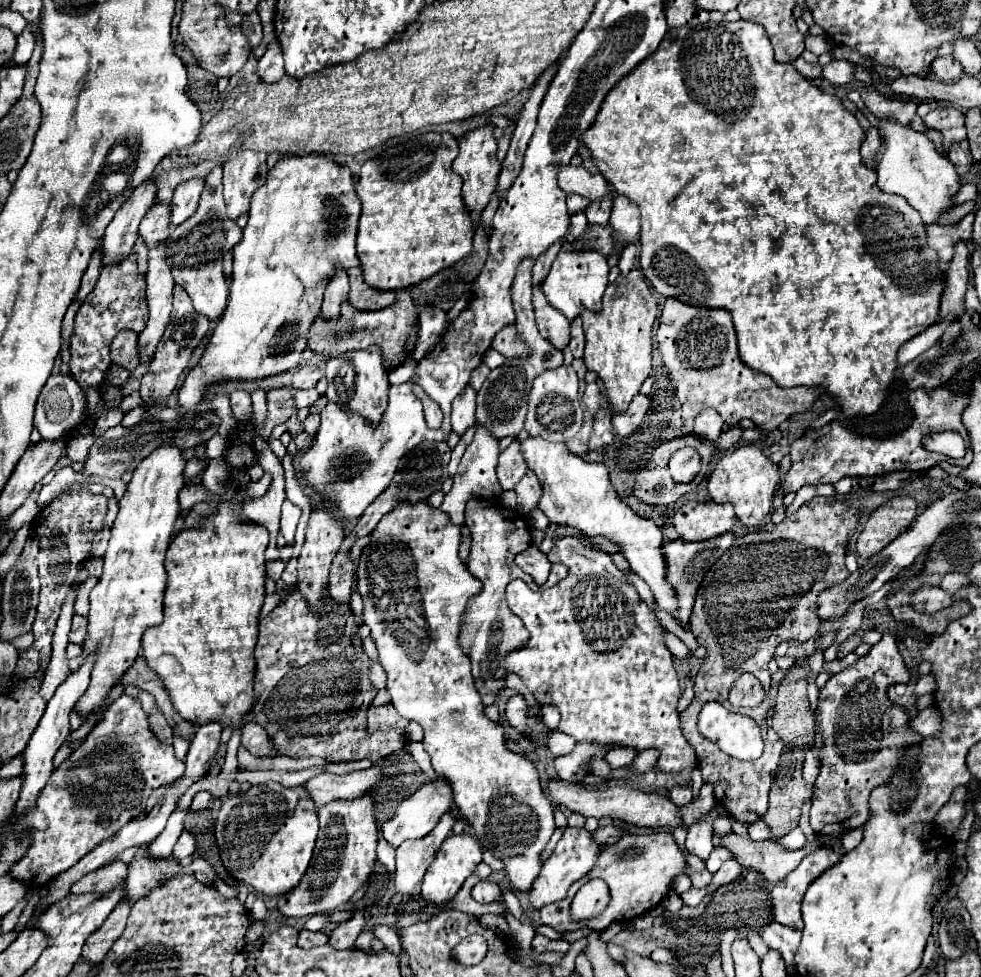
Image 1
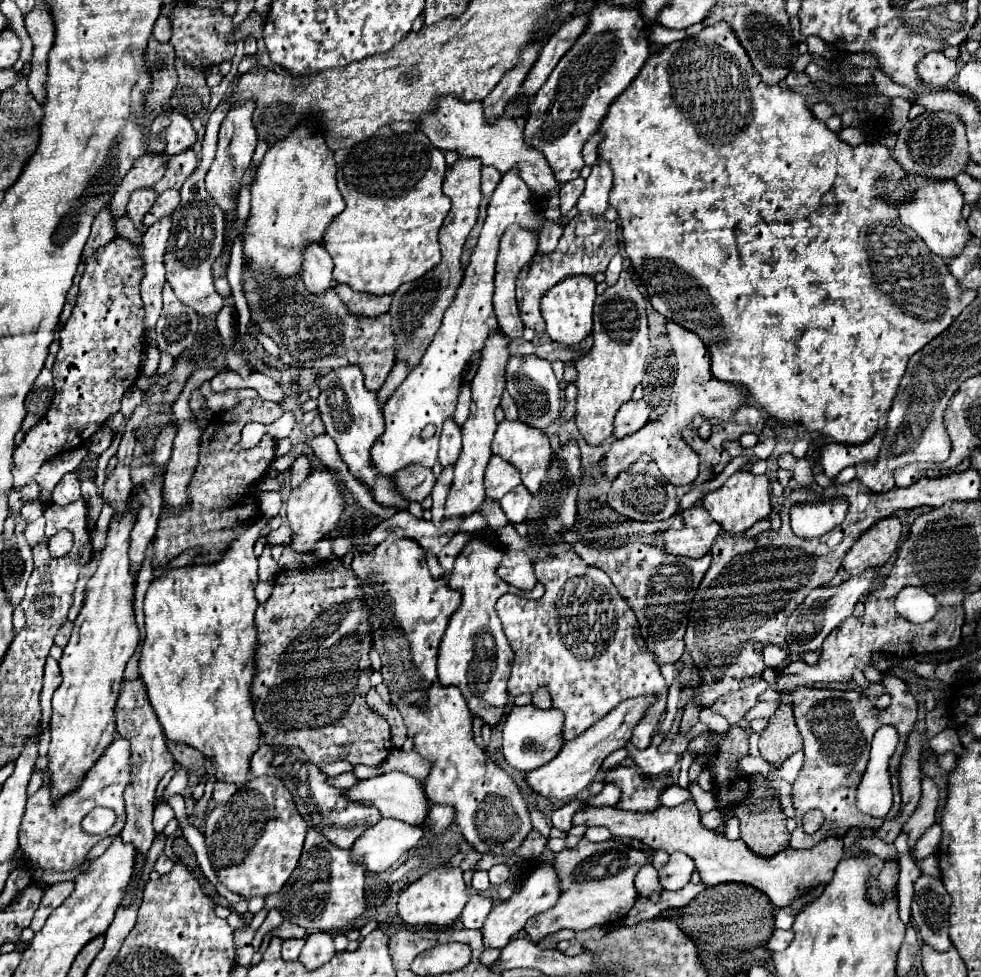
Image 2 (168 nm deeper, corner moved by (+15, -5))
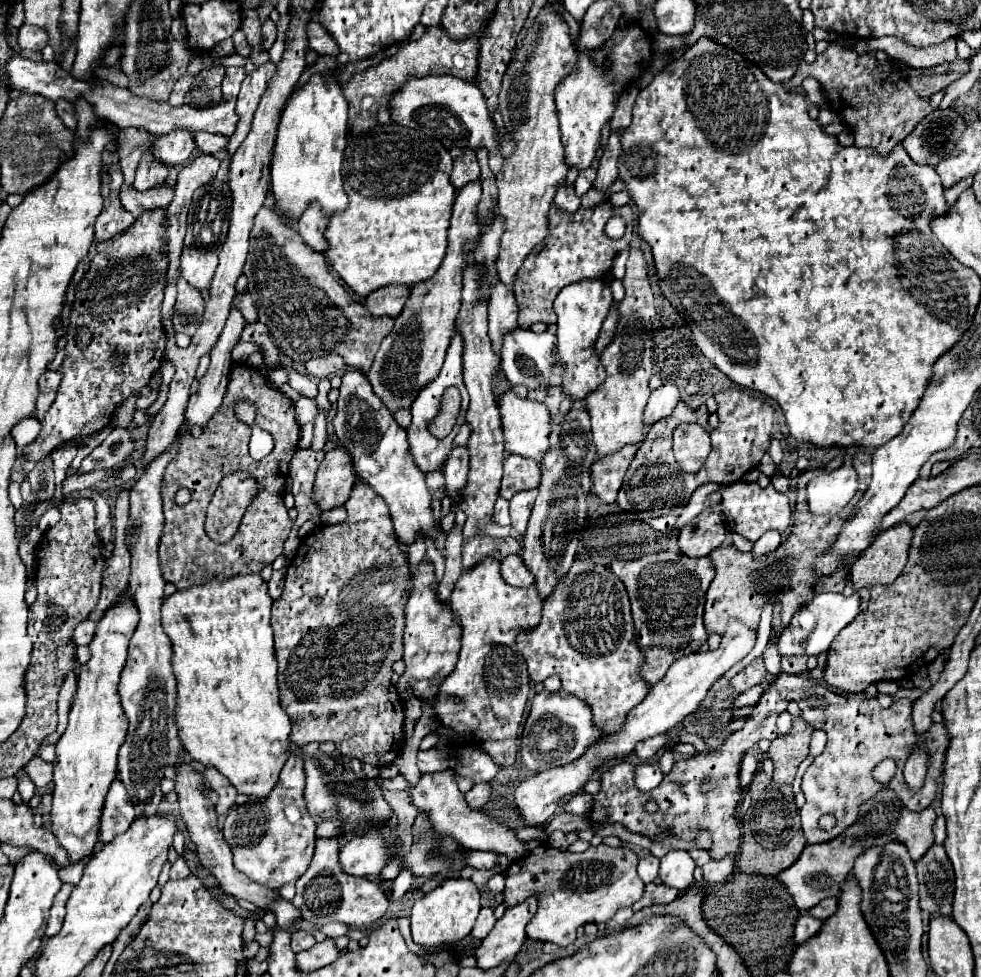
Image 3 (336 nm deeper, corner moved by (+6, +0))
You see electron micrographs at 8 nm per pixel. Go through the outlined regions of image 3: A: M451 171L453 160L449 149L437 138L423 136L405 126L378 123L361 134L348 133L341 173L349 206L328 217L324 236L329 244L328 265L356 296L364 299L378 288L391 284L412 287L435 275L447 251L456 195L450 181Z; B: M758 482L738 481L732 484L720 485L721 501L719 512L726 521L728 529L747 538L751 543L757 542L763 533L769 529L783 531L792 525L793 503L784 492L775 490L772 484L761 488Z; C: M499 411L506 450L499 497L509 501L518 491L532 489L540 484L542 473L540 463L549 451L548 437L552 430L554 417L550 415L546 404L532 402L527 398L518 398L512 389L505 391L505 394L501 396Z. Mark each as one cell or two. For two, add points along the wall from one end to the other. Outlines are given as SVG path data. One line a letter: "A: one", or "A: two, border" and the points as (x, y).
A: one
B: one
C: two, border (506, 454), (516, 453), (532, 459), (539, 465)

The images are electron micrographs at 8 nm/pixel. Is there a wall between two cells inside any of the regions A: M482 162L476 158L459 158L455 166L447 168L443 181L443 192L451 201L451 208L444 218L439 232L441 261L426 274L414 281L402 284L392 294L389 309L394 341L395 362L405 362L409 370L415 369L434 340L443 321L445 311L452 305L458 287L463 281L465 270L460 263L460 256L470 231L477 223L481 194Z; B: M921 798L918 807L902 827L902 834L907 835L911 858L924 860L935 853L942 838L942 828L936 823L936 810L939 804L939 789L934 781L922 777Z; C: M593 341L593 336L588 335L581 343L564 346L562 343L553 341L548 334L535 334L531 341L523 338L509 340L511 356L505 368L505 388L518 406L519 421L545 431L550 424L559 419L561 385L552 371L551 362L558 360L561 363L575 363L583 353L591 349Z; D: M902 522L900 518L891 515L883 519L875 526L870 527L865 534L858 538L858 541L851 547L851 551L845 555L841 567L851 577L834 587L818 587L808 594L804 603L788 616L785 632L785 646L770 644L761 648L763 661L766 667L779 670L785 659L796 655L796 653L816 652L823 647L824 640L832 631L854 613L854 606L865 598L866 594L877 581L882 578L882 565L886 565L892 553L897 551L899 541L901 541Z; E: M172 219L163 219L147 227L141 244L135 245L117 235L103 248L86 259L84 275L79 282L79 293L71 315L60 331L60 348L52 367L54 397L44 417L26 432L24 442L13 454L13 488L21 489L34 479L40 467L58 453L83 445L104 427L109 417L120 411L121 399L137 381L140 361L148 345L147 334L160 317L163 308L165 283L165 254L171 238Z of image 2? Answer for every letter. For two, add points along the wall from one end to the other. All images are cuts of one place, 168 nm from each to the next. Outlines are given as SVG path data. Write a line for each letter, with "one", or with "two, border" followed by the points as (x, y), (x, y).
A: one
B: two, border (935, 822), (919, 837), (910, 851)
C: two, border (511, 355), (532, 353), (550, 362)
D: two, border (881, 568), (869, 567), (863, 573), (851, 577)
E: two, border (141, 244), (144, 264), (143, 277), (139, 286), (144, 309), (143, 324), (146, 335)

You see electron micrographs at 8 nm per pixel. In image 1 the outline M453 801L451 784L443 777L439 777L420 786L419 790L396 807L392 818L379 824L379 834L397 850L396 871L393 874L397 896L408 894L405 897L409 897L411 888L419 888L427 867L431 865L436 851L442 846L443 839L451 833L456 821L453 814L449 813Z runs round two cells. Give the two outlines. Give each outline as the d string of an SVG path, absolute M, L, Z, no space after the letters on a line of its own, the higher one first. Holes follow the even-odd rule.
M443 777L427 782L396 807L392 818L379 824L381 827L379 834L394 848L398 848L402 842L423 838L439 823L443 814L449 813L453 801L453 788Z
M443 814L439 823L425 837L402 842L396 848L396 871L393 877L397 896L408 894L405 897L409 897L411 888L419 888L427 867L442 846L443 839L451 833L455 821L453 814Z

